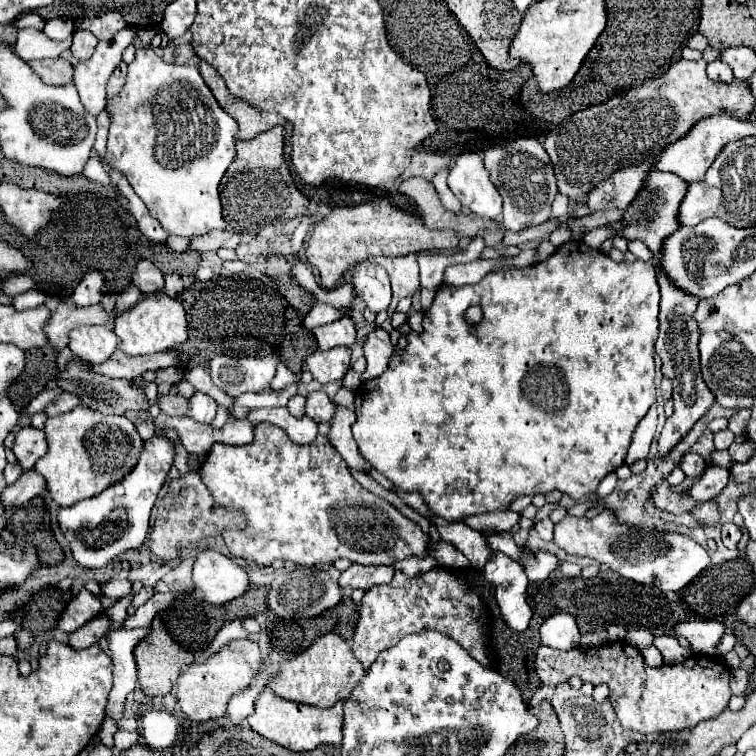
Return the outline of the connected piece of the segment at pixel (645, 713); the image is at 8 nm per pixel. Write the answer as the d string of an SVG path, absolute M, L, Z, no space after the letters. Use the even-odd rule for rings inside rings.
M612 642L612 644L600 646L600 648L578 646L572 650L554 650L548 646L540 646L540 650L536 654L536 674L542 680L542 684L548 684L548 686L556 686L556 684L560 684L560 682L564 682L576 674L584 682L608 684L610 702L612 702L622 726L628 730L642 732L642 734L678 732L684 728L694 728L698 722L716 718L720 712L724 712L728 706L728 700L732 696L730 670L720 660L714 660L714 658L708 658L702 654L694 654L682 664L662 664L658 668L650 668L646 665L640 651L636 650L634 646L626 646L624 642Z

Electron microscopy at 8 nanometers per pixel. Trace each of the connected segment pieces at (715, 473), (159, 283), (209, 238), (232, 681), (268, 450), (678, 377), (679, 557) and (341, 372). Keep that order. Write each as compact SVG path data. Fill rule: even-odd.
M708 468L702 474L702 478L698 482L694 482L694 486L690 488L688 494L698 502L706 502L726 488L728 476L730 476L730 472L726 468Z
M142 260L136 266L136 272L132 276L132 284L136 284L142 294L150 294L150 292L156 292L158 288L164 286L164 276L152 262Z
M210 232L210 234L204 234L202 238L194 238L192 240L192 250L198 250L198 252L208 252L208 250L218 250L218 248L238 248L240 246L240 234L234 234L234 232Z
M242 638L232 640L230 644L220 648L216 654L212 654L202 664L188 666L176 682L176 698L178 698L182 712L190 720L196 720L196 722L222 718L226 714L230 696L238 690L244 690L250 684L250 680L258 672L261 662L262 656L258 644L248 638Z
M260 422L254 436L254 442L246 446L214 444L200 468L200 478L214 502L240 510L246 518L244 530L222 532L236 558L258 566L270 566L278 558L300 566L340 558L390 566L408 556L428 556L432 538L390 502L362 488L324 436L300 446L268 422Z
M658 270L658 284L662 292L660 300L660 334L656 342L656 352L662 360L662 374L672 380L674 386L674 414L666 420L660 438L658 438L658 454L664 458L690 430L692 426L712 408L714 396L702 382L700 374L700 358L698 358L698 324L692 320L692 314L698 306L698 298L678 290L660 270Z
M604 510L596 518L566 516L554 528L554 542L570 556L592 558L620 576L638 584L654 586L662 592L678 592L710 564L708 552L692 538L678 532L662 532L656 528L636 528L622 524L614 510Z
M336 346L326 352L318 350L306 358L306 368L320 384L344 380L346 372L350 370L350 348Z

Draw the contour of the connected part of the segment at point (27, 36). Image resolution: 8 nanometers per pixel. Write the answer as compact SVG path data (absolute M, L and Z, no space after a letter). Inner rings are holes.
M24 28L18 30L18 40L16 40L16 54L24 60L38 60L38 58L56 58L60 56L62 50L70 48L72 37L64 41L53 41L36 28Z

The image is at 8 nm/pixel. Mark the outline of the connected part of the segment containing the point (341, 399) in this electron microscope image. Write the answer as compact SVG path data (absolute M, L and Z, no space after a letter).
M340 388L338 394L334 396L334 402L338 406L344 406L344 408L354 408L354 392L350 392L346 388Z

